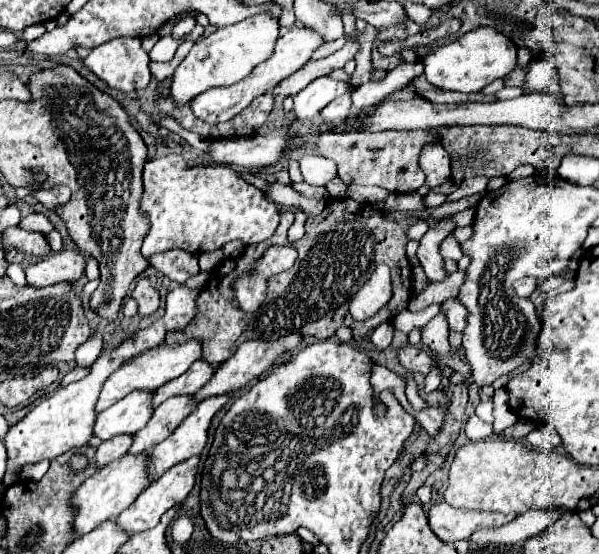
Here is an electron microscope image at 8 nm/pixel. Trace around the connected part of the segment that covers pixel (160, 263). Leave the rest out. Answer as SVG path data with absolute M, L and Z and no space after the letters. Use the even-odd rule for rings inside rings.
M168 250L154 254L150 258L150 264L178 284L184 284L190 276L200 272L198 258L186 250Z

